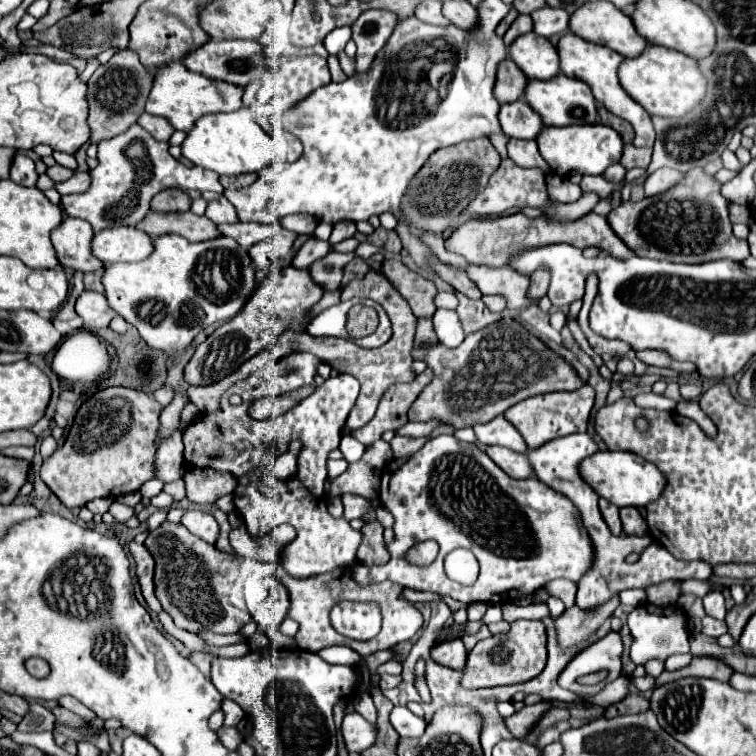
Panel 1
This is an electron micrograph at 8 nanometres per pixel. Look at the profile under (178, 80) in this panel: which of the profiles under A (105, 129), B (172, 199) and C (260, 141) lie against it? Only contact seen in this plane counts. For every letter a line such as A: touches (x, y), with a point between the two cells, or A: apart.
A: touches (149, 90)
B: apart
C: touches (210, 113)

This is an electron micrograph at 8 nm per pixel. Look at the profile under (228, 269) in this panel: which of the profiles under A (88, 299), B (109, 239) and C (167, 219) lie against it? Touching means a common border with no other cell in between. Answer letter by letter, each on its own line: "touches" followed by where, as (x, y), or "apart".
A: touches (108, 304)
B: touches (134, 261)
C: touches (184, 237)

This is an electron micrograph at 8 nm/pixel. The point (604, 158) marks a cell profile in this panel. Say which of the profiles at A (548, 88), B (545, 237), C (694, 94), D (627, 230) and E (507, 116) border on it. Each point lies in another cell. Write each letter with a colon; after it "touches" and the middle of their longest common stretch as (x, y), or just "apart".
A: touches (571, 124)
B: apart
C: apart
D: apart
E: touches (539, 132)

